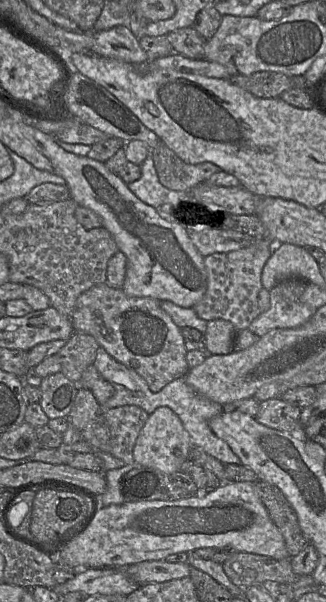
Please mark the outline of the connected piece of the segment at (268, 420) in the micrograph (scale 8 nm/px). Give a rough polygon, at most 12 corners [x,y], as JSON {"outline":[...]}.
{"outline":[[281,398],[260,402],[254,418],[269,428],[309,440],[301,408]]}

